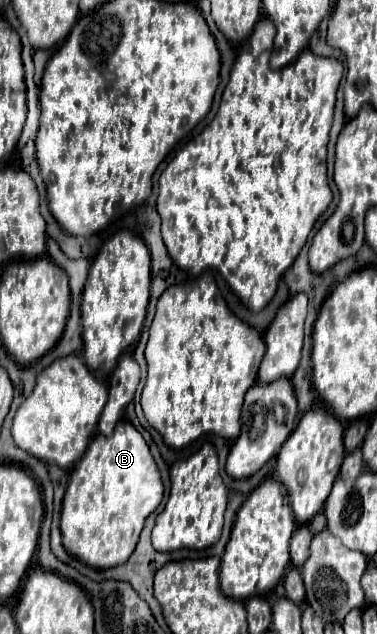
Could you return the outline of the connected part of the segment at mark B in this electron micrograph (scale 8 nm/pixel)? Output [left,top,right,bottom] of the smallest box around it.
[60,421,164,569]

